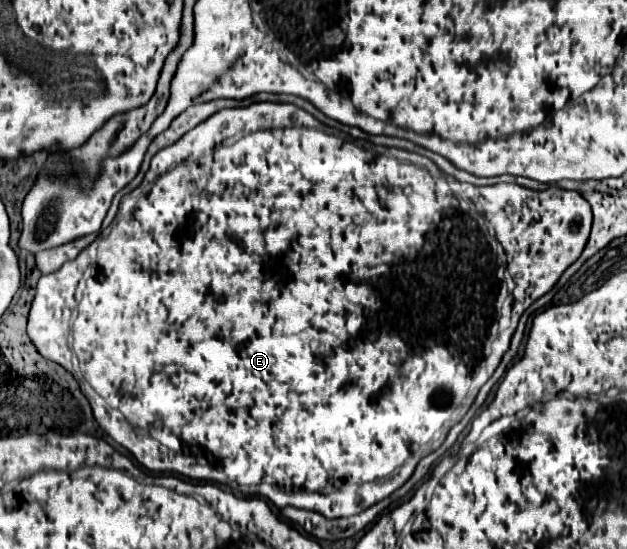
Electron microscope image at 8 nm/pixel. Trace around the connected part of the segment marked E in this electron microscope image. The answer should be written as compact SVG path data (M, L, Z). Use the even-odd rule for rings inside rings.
M257 102L257 104L251 104L251 106L245 106L245 108L227 108L227 110L219 110L215 112L209 120L201 122L199 126L195 126L189 134L183 134L173 146L161 150L159 154L155 154L152 158L150 167L145 174L145 182L149 183L149 190L145 190L145 194L141 194L141 198L137 200L137 204L127 212L123 214L121 218L117 218L113 224L111 224L111 230L107 236L99 238L99 244L97 244L97 274L93 278L87 280L87 286L77 286L77 282L81 280L85 270L93 264L93 258L87 256L85 252L79 254L73 262L67 262L65 266L61 266L61 270L53 272L53 274L47 274L47 276L41 276L39 282L37 282L37 292L35 292L35 298L31 302L31 312L29 312L29 322L27 322L27 334L29 338L33 340L35 348L39 350L39 354L47 360L53 360L57 364L64 367L68 372L70 372L74 378L77 380L81 391L88 399L90 406L93 411L94 418L103 430L107 430L107 434L117 442L121 444L123 448L127 448L135 460L145 466L147 470L153 470L153 472L177 472L181 476L187 476L191 480L209 480L209 482L219 482L223 484L223 480L229 480L229 482L235 482L235 484L241 484L241 486L261 486L261 496L269 498L275 506L283 508L283 506L295 506L295 508L303 508L303 510L311 510L311 512L319 512L323 514L325 518L345 518L345 516L353 516L353 514L359 514L361 510L377 504L379 500L391 496L397 488L401 488L411 472L415 470L419 461L437 450L444 442L446 435L450 429L456 425L463 416L467 413L472 403L474 402L480 388L488 381L497 368L497 364L501 362L501 356L507 352L507 338L513 336L515 328L517 328L517 320L521 318L521 314L537 300L541 298L543 294L547 294L555 284L557 280L561 278L561 274L581 256L585 244L587 244L587 238L589 238L589 230L591 230L593 222L593 214L589 202L579 194L579 192L571 192L571 190L561 190L557 186L553 188L547 188L543 192L535 192L535 190L527 190L519 184L495 184L495 186L473 186L473 184L459 182L455 178L444 174L438 166L432 161L415 154L415 152L407 152L407 150L395 148L395 147L384 147L380 145L372 144L372 149L364 148L363 146L357 144L355 140L345 140L345 136L335 136L335 134L327 134L321 130L321 124L311 116L307 114L305 110L301 110L299 106L295 104L275 104L275 102ZM487 226L493 226L495 228L495 240L489 236L487 232ZM503 246L505 250L505 256L507 256L507 278L505 278L505 286L501 288L501 274L499 274L499 268L497 264L491 264L495 262L493 258L485 258L485 250L489 250L491 254ZM513 290L513 310L509 314L509 318L503 316L503 304L499 304L499 294L511 294Z

